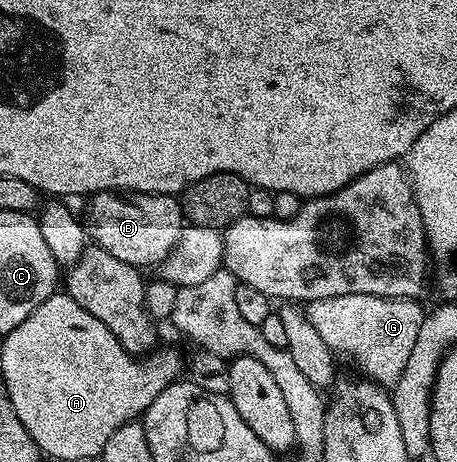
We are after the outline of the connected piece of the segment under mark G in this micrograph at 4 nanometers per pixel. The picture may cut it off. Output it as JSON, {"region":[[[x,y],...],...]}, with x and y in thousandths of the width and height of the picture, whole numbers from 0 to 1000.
{"region":[[[751,636],[670,658],[670,682],[720,755],[777,781],[801,818],[840,838],[871,825],[906,753],[930,669],[915,649]]]}

